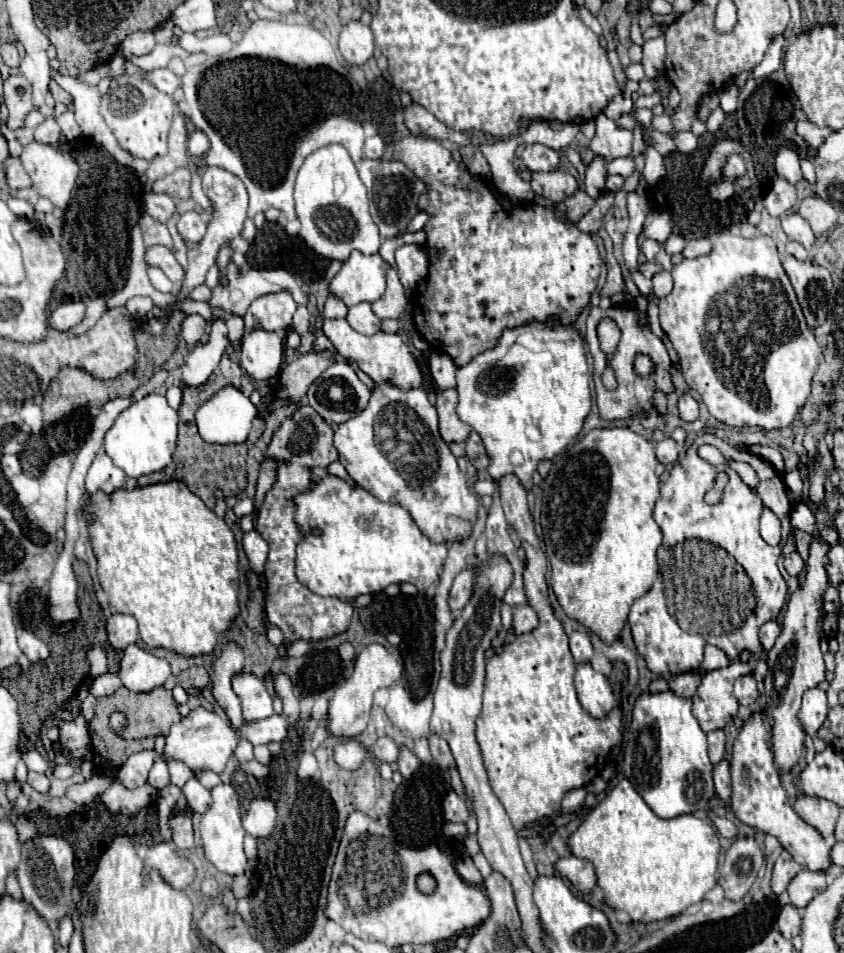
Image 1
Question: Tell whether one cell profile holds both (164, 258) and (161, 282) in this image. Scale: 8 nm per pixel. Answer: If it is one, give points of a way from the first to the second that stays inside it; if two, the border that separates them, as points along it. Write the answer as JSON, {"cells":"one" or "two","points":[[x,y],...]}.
{"cells":"two","points":[[147,266],[156,266],[162,269],[162,271],[168,276],[168,279],[170,279],[172,283],[175,283],[176,287]]}

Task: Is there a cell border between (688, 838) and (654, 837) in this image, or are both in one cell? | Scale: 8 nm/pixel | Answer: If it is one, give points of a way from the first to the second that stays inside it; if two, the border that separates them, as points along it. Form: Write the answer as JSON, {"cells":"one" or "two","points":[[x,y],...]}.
{"cells":"one","points":[[675,842]]}

